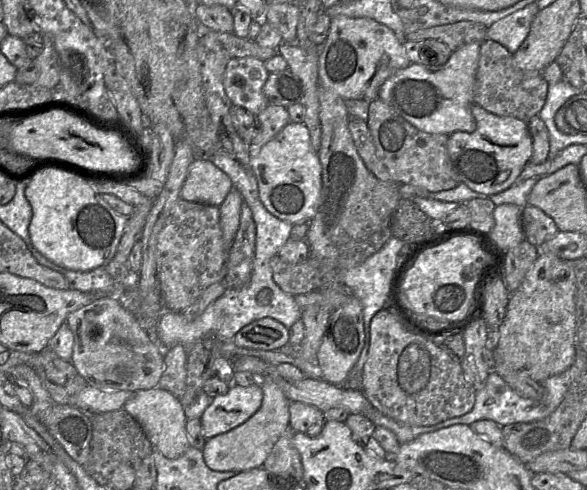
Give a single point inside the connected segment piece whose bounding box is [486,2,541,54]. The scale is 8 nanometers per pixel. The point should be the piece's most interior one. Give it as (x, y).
(511, 31)

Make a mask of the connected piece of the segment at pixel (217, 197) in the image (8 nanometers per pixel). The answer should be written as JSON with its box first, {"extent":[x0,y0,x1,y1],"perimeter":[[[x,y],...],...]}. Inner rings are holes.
{"extent":[180,158,232,207],"perimeter":[[[195,158],[181,187],[180,198],[219,207],[232,189],[230,178],[208,158]]]}

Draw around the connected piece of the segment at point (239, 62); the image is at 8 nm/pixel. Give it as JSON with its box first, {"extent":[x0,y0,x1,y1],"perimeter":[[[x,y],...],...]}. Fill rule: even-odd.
{"extent":[224,58,269,116],"perimeter":[[[231,58],[224,72],[224,88],[232,105],[257,116],[269,104],[263,94],[268,75],[264,61],[258,58]]]}

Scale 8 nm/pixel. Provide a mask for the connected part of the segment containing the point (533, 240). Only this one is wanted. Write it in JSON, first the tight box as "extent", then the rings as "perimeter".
{"extent":[522,206,559,247],"perimeter":[[[535,206],[522,209],[522,229],[525,240],[538,247],[559,231],[554,220]]]}

